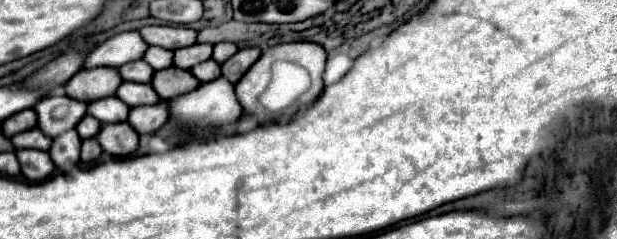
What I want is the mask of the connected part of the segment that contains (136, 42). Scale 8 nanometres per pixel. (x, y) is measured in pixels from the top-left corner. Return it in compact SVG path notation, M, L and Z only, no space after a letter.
M120 32L96 46L84 62L84 68L100 68L100 66L112 66L120 68L126 62L140 60L144 52L148 50L148 44L140 38L140 32Z

